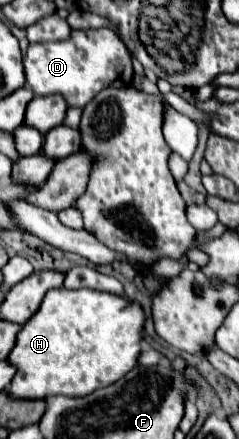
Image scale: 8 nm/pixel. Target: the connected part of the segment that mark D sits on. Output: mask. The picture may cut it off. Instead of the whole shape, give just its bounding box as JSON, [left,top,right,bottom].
[24,29,134,107]

